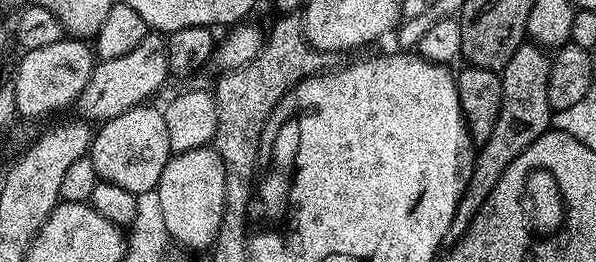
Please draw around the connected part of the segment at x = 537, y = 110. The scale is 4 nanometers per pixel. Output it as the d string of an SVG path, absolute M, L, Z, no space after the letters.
M524 42L500 70L500 114L497 115L492 134L477 149L472 178L468 178L468 186L460 202L456 202L456 214L452 214L452 222L448 226L447 241L461 240L468 226L472 226L478 211L484 206L488 194L492 194L496 182L500 182L504 170L508 170L508 166L512 166L514 159L524 154L524 150L528 150L528 146L532 146L536 138L540 138L547 132L552 122L552 109L547 98L550 61L549 55L543 49Z

